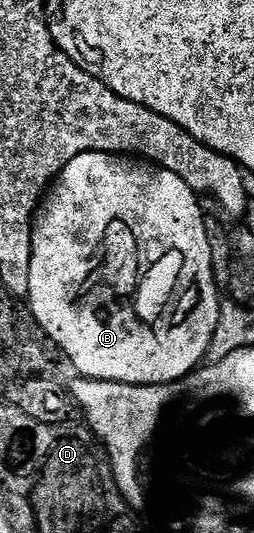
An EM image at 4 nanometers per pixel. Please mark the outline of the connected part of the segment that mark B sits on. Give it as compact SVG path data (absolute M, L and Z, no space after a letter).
M87 150L74 156L62 167L36 208L32 224L32 255L30 256L30 288L27 303L38 324L49 339L60 345L60 350L76 365L77 375L106 382L151 384L157 380L179 380L201 365L204 352L214 340L219 323L222 296L211 270L209 241L206 240L202 208L195 190L173 170L151 160L127 154L108 154L104 150Z

